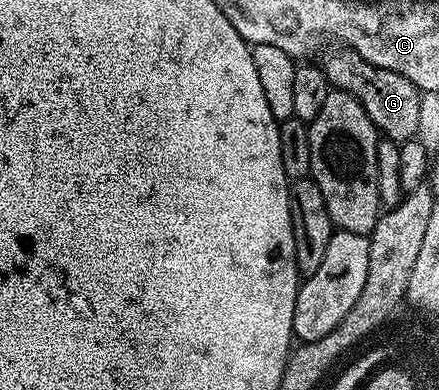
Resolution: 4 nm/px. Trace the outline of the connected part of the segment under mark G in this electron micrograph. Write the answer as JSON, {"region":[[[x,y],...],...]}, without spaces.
{"region":[[[346,47],[338,50],[325,64],[328,82],[334,88],[343,89],[353,95],[365,107],[369,119],[375,128],[388,141],[402,143],[410,141],[419,129],[419,120],[423,117],[423,105],[419,102],[421,90],[405,75],[397,75],[393,71],[378,69],[373,63],[361,59],[352,49]]]}

